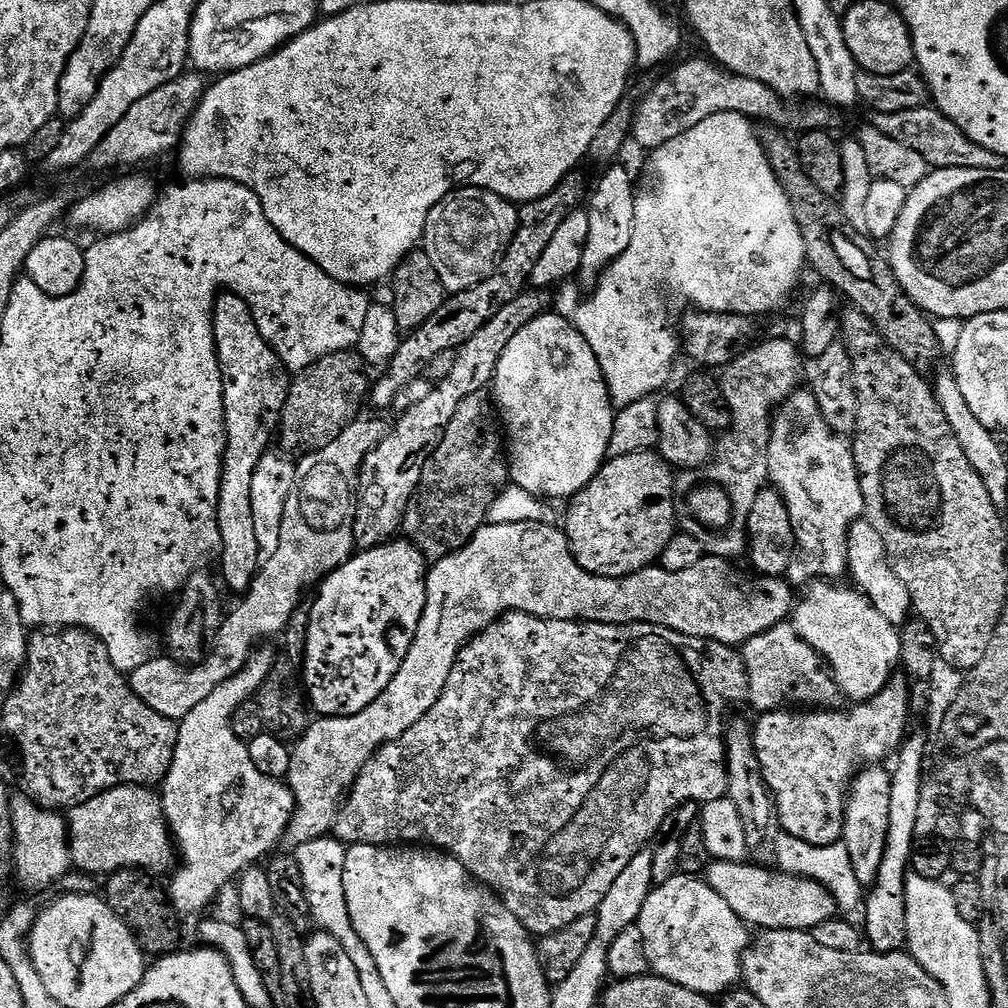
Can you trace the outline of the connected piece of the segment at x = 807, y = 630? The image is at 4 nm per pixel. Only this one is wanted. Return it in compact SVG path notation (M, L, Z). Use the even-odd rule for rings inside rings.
M836 582L807 585L804 601L795 605L790 623L806 643L824 659L841 693L852 702L877 696L888 685L900 664L900 632L886 622L867 596L855 587L839 588Z

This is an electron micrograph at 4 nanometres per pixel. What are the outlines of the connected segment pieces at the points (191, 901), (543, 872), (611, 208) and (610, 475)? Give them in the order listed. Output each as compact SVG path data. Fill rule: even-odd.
M268 646L257 647L241 672L222 682L222 686L218 686L210 698L198 702L198 706L194 706L194 710L190 710L190 714L179 721L174 758L168 776L162 782L164 816L168 819L174 848L178 853L178 867L171 873L172 884L167 885L172 907L177 913L185 912L192 916L202 911L241 872L259 865L267 852L275 853L280 840L282 844L288 835L292 815L296 812L294 794L287 783L266 778L266 774L254 766L247 743L240 740L232 729L232 715L238 706L249 703L259 692L262 682L266 682L266 674L270 674L273 659L274 652Z
M508 612L500 619L495 620L485 632L479 632L466 647L460 651L460 659L454 662L454 670L450 670L450 678L442 690L442 698L434 702L434 706L421 720L402 738L390 742L381 748L375 757L369 760L366 767L358 774L358 778L352 787L347 789L346 799L340 805L340 812L336 816L334 829L335 839L345 846L354 844L383 844L385 846L431 846L449 856L460 860L466 866L466 870L477 882L485 888L492 889L497 897L504 901L504 905L522 922L525 930L536 938L549 936L551 932L561 932L570 922L578 922L578 918L591 916L596 912L603 898L606 897L610 886L614 885L622 870L629 866L631 859L640 851L647 849L657 839L662 822L666 822L666 814L678 806L693 800L698 805L706 805L715 800L723 800L728 795L728 767L724 761L724 729L726 717L729 715L728 704L745 703L748 700L748 670L744 665L743 655L733 645L719 644L713 640L703 640L696 636L687 636L678 632L678 662L680 654L686 658L688 668L684 672L696 672L696 680L692 682L692 688L696 688L704 716L710 720L704 724L710 724L710 728L702 728L696 734L690 736L676 736L666 734L664 730L658 732L644 732L640 726L640 736L634 736L636 732L630 732L630 738L626 738L630 744L618 744L618 740L624 738L610 738L606 740L592 756L586 760L568 760L562 754L554 752L544 740L536 740L536 734L540 730L540 718L546 718L550 714L562 714L560 720L568 720L580 714L586 714L600 706L612 692L620 670L626 662L626 658L620 658L620 652L624 646L640 636L652 634L652 624L590 624L579 620L543 620L537 616L531 616L525 612ZM652 774L666 774L668 784L666 792L650 792L650 796L638 794L642 792L644 784Z
M620 162L605 167L596 189L591 189L586 200L586 211L590 218L590 235L586 238L586 254L582 254L582 266L578 273L581 285L595 285L600 275L630 246L630 238L634 238L634 210L638 184L632 181L632 176L620 165Z
M659 451L639 452L638 454L626 454L625 456L613 456L600 467L600 473L588 483L578 493L577 496L571 497L570 503L567 505L568 517L565 518L564 524L562 520L562 531L568 538L568 545L574 554L574 558L578 562L578 566L582 566L582 570L586 570L595 576L609 576L610 578L622 578L623 576L632 576L635 572L641 572L644 568L651 568L659 561L662 550L666 550L666 542L670 542L670 538L676 535L678 531L678 515L676 516L676 503L678 497L676 494L676 476L671 464L667 464L659 454Z

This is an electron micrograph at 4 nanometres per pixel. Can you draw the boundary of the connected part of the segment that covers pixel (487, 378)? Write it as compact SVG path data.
M525 290L521 296L514 298L514 302L508 303L503 310L498 310L498 314L494 314L494 318L490 318L490 322L486 322L486 326L482 326L482 330L478 330L478 334L474 334L474 338L470 338L470 342L466 342L459 348L456 353L454 370L450 370L450 374L446 374L446 378L433 387L436 389L429 396L424 396L417 404L410 405L408 413L396 425L393 423L389 427L379 446L370 450L370 454L366 454L364 464L360 467L360 501L354 522L354 538L357 549L377 548L380 544L387 544L401 531L406 520L405 512L408 503L420 484L423 467L438 450L439 443L442 442L447 427L450 426L451 418L458 411L459 404L468 395L483 393L487 389L487 384L489 387L495 381L496 367L502 358L502 350L506 350L506 346L510 346L510 338L514 338L514 334L518 334L518 330L525 328L531 320L545 315L547 308L544 307L547 304L549 307L550 304L548 295L549 293L544 290Z

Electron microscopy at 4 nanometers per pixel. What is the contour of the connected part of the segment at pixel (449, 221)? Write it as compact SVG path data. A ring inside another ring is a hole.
M455 188L449 196L442 198L442 202L430 210L424 223L422 250L430 258L434 270L438 270L438 278L442 278L445 293L465 292L478 286L478 282L486 282L486 278L494 274L498 262L502 262L504 251L510 246L519 224L517 205L485 188Z

